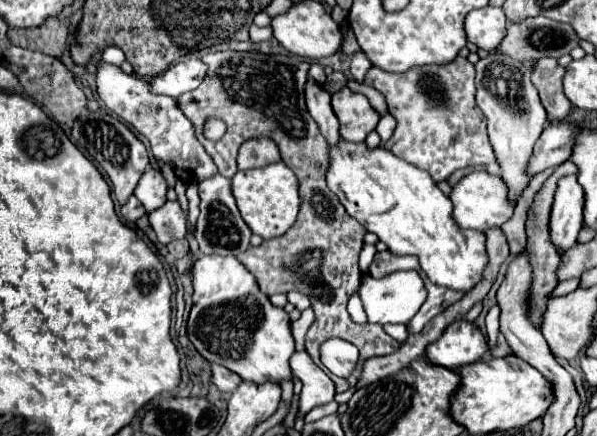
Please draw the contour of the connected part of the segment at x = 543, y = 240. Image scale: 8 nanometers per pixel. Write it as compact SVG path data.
M565 161L563 165L559 165L553 175L543 183L543 187L539 189L539 193L535 195L537 199L533 201L531 205L531 211L529 211L529 217L527 217L527 225L525 229L529 229L529 239L527 239L527 249L529 249L529 261L533 265L533 287L531 287L531 321L539 327L541 323L541 317L543 317L543 311L545 311L545 305L547 305L547 293L551 293L557 285L557 277L555 277L555 269L559 265L559 253L555 251L555 247L551 247L549 243L549 211L551 211L551 203L553 203L553 193L557 189L557 181L563 177L563 175L569 175L569 173L575 173L577 167L571 163L571 161Z

